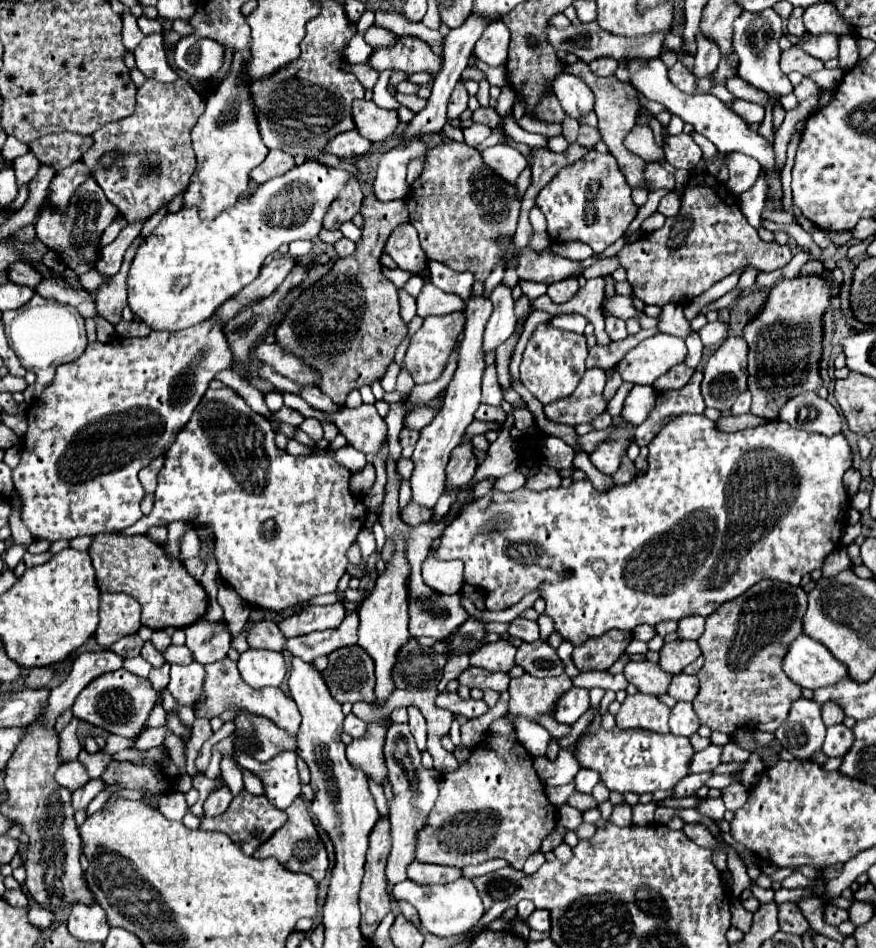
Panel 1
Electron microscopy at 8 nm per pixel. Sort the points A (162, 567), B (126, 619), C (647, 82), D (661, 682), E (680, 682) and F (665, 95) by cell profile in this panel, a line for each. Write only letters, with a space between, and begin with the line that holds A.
A
B
C F
D
E

